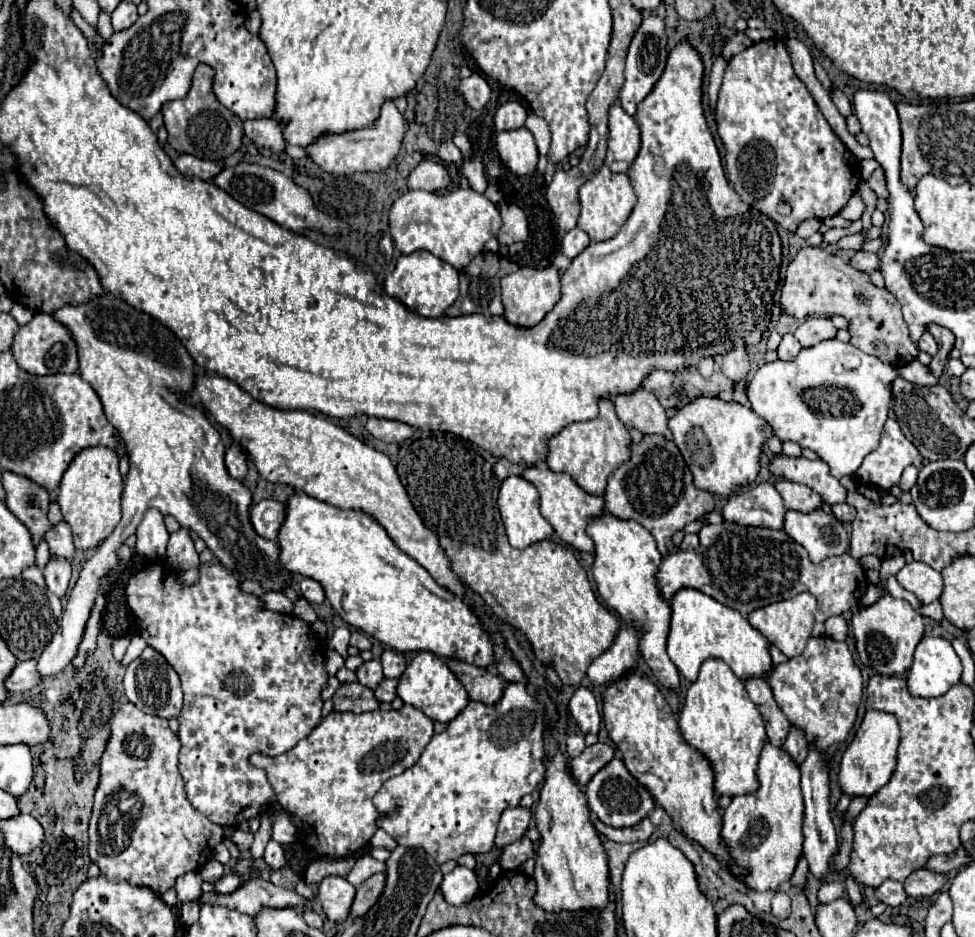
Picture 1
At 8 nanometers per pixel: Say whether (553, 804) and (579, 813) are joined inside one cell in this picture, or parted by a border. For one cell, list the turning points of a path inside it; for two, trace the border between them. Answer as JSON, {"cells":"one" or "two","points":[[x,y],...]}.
{"cells":"one","points":[[558,815]]}

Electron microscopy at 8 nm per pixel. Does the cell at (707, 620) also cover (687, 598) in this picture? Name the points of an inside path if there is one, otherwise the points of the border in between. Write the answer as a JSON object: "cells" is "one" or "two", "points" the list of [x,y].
{"cells":"one","points":[[694,612]]}

